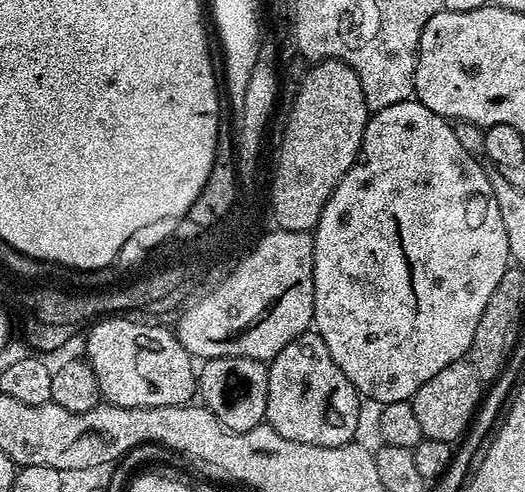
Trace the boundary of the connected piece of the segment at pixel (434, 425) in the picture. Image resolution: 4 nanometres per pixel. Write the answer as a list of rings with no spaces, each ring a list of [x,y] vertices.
[[[464,358],[454,360],[452,364],[445,366],[445,370],[433,374],[433,378],[429,378],[425,386],[418,388],[410,401],[424,437],[454,445],[466,436],[484,395],[485,383],[478,377],[477,370],[470,361]]]

